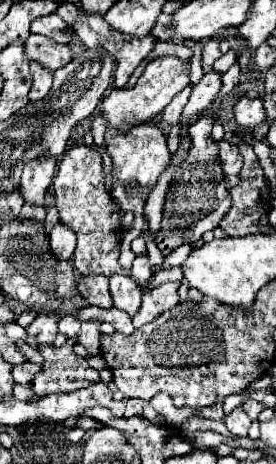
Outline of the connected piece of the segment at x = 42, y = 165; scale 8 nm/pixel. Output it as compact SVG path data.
M54 158L28 160L24 166L22 182L20 182L20 194L22 194L24 202L32 204L34 208L44 206L44 194L54 178L54 172L56 172Z

